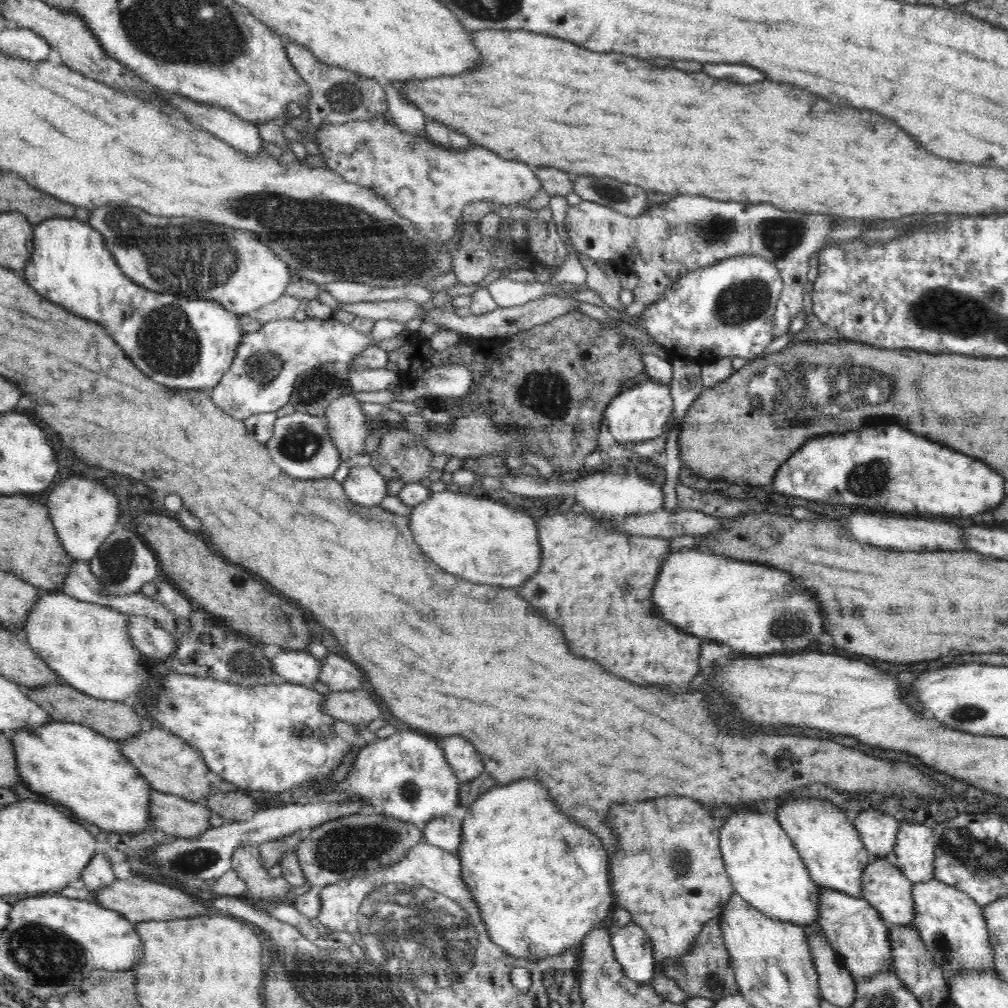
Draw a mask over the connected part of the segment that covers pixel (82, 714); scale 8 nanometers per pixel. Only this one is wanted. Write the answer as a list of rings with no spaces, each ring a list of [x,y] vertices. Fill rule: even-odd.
[[[50,683],[49,685],[44,685],[43,688],[24,689],[28,698],[39,704],[54,721],[78,723],[116,741],[131,739],[141,731],[140,717],[132,707],[124,705],[122,702],[102,700],[88,696],[68,683]]]

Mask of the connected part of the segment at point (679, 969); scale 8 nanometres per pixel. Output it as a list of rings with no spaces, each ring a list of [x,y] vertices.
[[[716,918],[704,924],[686,955],[666,959],[663,962],[663,970],[665,970],[665,975],[670,977],[690,997],[702,997],[715,1001],[727,994],[739,992],[735,972],[730,962],[731,958],[725,947],[719,919]]]

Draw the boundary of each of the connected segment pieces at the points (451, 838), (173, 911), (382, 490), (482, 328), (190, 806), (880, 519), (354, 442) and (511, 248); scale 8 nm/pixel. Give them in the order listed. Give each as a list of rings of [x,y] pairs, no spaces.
[[[460,813],[436,818],[426,824],[426,828],[422,830],[422,840],[443,848],[445,851],[459,854],[462,822]]]
[[[132,875],[131,878],[127,880],[119,880],[117,879],[114,884],[110,884],[108,888],[102,888],[100,892],[96,892],[93,894],[91,900],[99,903],[104,908],[110,908],[114,912],[120,913],[126,920],[129,920],[133,923],[139,923],[142,921],[163,921],[163,920],[172,920],[179,918],[188,918],[195,916],[204,916],[209,913],[214,912],[206,912],[206,908],[202,906],[202,904],[198,904],[198,902],[194,902],[188,894],[184,894],[182,890],[177,890],[176,888],[170,888],[170,886],[165,886],[164,884],[158,884],[158,882],[151,882],[150,880],[144,880],[140,877],[140,875]]]
[[[355,466],[349,470],[349,474],[342,486],[346,496],[353,503],[365,507],[375,507],[381,504],[387,494],[387,480],[372,466]]]
[[[547,295],[543,298],[526,302],[526,304],[522,306],[510,308],[498,307],[496,310],[492,310],[492,312],[486,312],[486,314],[472,315],[468,313],[464,316],[460,316],[457,312],[452,313],[452,311],[441,310],[440,308],[432,306],[425,314],[425,321],[442,325],[444,329],[454,331],[461,337],[469,336],[476,339],[508,338],[520,332],[531,330],[540,324],[550,322],[553,318],[562,316],[570,311],[575,312],[575,307],[579,303],[580,301],[572,301],[556,295]]]
[[[152,789],[150,818],[153,827],[176,838],[194,838],[211,829],[212,812],[205,804]]]
[[[852,514],[846,520],[850,536],[862,544],[874,544],[880,548],[898,548],[914,552],[932,552],[932,550],[969,550],[964,537],[966,524],[930,520],[930,518],[890,518],[876,514]]]
[[[351,394],[341,396],[328,406],[325,417],[328,434],[339,452],[341,462],[361,454],[369,427],[358,399]]]
[[[488,200],[474,201],[468,203],[463,208],[462,218],[465,222],[462,235],[459,241],[459,248],[452,254],[453,272],[458,278],[459,284],[477,285],[488,274],[495,270],[504,270],[521,264],[520,254],[516,252],[516,245],[508,245],[496,241],[494,236],[483,238],[478,230],[480,220],[490,212],[490,202]]]

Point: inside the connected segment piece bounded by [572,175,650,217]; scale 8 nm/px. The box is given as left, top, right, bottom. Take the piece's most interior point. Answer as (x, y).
(629, 200)

